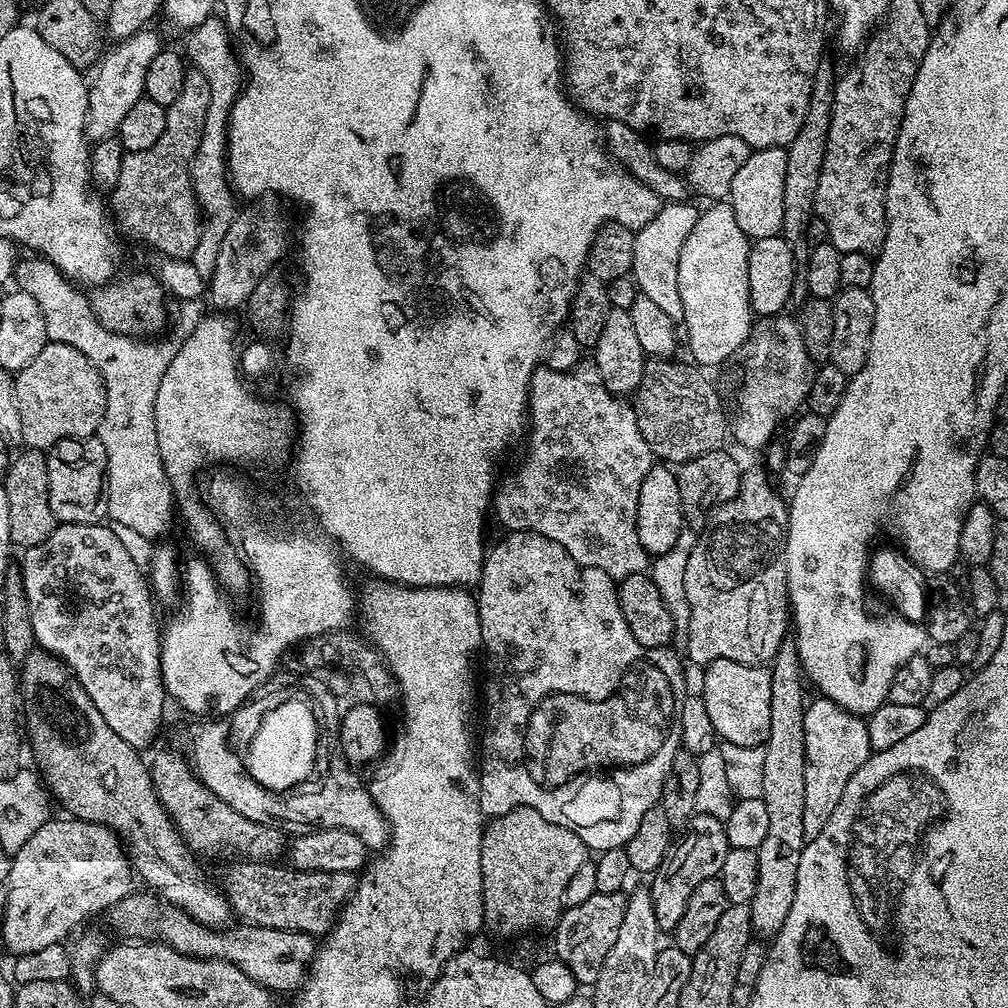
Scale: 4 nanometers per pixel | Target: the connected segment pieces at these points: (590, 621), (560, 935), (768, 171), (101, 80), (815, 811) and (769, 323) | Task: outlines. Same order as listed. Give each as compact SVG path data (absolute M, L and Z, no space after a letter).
M508 532L505 537L487 549L478 581L480 592L475 593L482 656L488 659L488 685L482 688L482 704L484 700L488 713L484 716L484 741L478 744L480 810L485 817L495 818L515 808L533 808L546 822L554 822L578 834L593 853L624 848L630 838L634 838L634 830L638 830L638 822L642 822L646 810L659 805L674 754L682 748L680 707L684 704L684 668L672 650L647 648L630 634L630 626L626 626L626 618L622 618L622 606L618 606L618 584L610 574L594 566L582 566L570 558L558 542L537 532Z
M623 891L597 892L586 902L573 908L565 907L556 922L555 959L570 966L570 974L574 974L577 985L591 986L595 984L602 970L602 962L606 962L606 954L610 954L610 946L614 946L614 938L618 938L618 930L622 927L622 918L626 918L628 896Z
M761 148L753 151L731 183L728 202L734 210L738 226L750 240L774 237L781 233L782 189L785 185L786 150L782 148Z
M152 31L136 32L130 38L119 41L114 46L116 48L110 52L103 53L95 69L96 77L90 80L88 90L88 113L84 132L89 141L95 142L116 136L122 126L122 118L126 118L134 102L145 99L146 70L150 70L150 62L154 62L154 58L162 50L159 34Z
M816 698L804 710L804 729L806 730L806 802L802 806L802 830L805 837L816 836L822 826L834 814L834 806L838 806L838 798L842 798L842 790L846 790L846 782L854 778L854 774L872 755L868 725L854 712L847 712L833 700Z
M788 314L763 317L746 345L747 352L740 405L736 408L736 420L734 416L731 421L730 432L742 447L764 450L773 443L776 427L784 419L795 417L807 401L814 361L806 352L799 323Z

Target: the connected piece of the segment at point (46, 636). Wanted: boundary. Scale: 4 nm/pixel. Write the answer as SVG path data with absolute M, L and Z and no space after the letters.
M104 522L60 524L46 542L23 553L24 561L19 561L18 567L37 645L72 669L77 682L86 694L90 694L90 702L98 706L98 714L106 718L106 726L110 726L122 742L130 742L132 748L145 750L155 742L164 724L166 693L160 665L162 628L159 623L156 625L156 608L152 605L154 593L149 577L145 569L143 572L136 565L123 538L115 527Z

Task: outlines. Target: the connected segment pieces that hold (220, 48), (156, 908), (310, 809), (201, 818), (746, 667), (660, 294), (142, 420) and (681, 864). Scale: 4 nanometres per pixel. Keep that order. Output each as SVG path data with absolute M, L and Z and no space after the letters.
M210 18L197 28L191 29L188 40L187 59L191 67L206 74L206 82L210 82L210 110L206 110L206 126L202 130L202 142L192 159L192 189L196 192L196 200L201 206L203 224L202 235L190 257L190 263L199 276L208 281L212 278L214 266L218 262L218 250L222 246L222 238L232 221L238 215L238 208L232 205L234 189L228 175L228 112L234 106L242 87L242 65L234 51L231 36L220 18Z
M133 891L131 896L119 900L107 913L109 926L120 935L117 937L132 942L163 942L187 956L200 956L203 960L225 960L238 966L246 978L254 978L254 982L273 994L295 993L304 983L312 960L316 957L317 937L305 932L274 930L246 923L241 923L240 928L207 928L192 916L187 916L180 908L165 902L159 895L144 892Z
M336 776L311 780L297 784L295 788L280 797L280 804L276 804L276 812L280 812L280 816L288 816L285 825L308 824L304 826L311 826L313 829L350 830L350 834L358 834L358 838L362 838L367 848L376 854L388 847L390 835L388 819L381 814L380 807L376 804L376 797L369 789L367 792L364 788L343 784Z
M160 752L151 760L149 772L160 804L167 810L184 843L193 853L218 856L234 852L252 862L270 862L285 853L288 838L280 831L283 829L272 824L257 823L239 814L223 797L201 782L185 757L183 759L174 752Z
M715 660L704 669L704 712L707 723L723 743L759 748L768 742L770 734L770 678L771 671L758 664L743 664L729 660Z
M668 202L646 222L646 226L634 232L634 262L630 276L635 281L638 292L646 295L672 321L683 321L682 298L678 295L678 258L682 258L682 246L686 246L686 238L690 238L690 230L694 230L694 222L698 222L701 209L695 208L692 202Z
M30 256L28 260L17 261L14 280L15 283L20 283L17 285L30 286L34 302L38 302L38 306L42 306L44 311L49 337L53 341L74 346L74 350L86 354L86 358L90 358L104 380L106 410L98 435L102 446L106 446L108 463L107 519L125 533L133 532L144 540L159 541L159 536L172 524L174 497L166 478L166 470L162 466L162 454L158 454L154 400L158 398L162 374L166 374L166 366L170 366L177 345L168 340L151 344L148 338L123 336L106 330L92 313L89 297L83 296L79 287L43 257Z
M700 812L693 814L681 836L684 837L681 840L679 837L666 863L651 877L653 880L650 891L654 902L654 918L658 918L658 926L664 934L675 933L678 922L686 910L686 902L690 902L690 894L694 894L694 889L702 882L719 877L722 862L726 862L729 850L724 821L711 817L710 814Z

